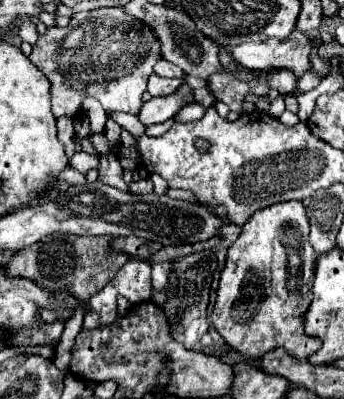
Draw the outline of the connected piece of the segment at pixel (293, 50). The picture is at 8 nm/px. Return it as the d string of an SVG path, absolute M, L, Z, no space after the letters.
M293 31L287 39L269 39L265 43L229 45L233 61L247 69L291 69L297 79L309 71L309 53L317 47L313 39L301 31Z

